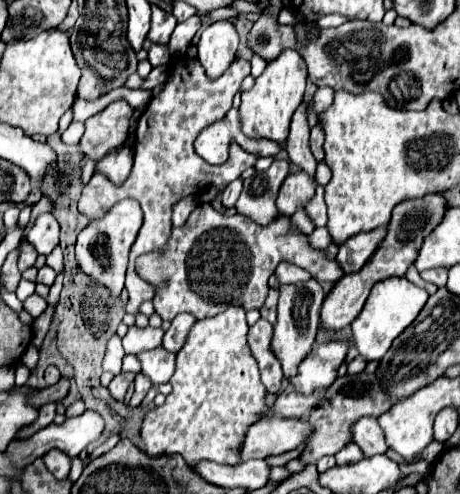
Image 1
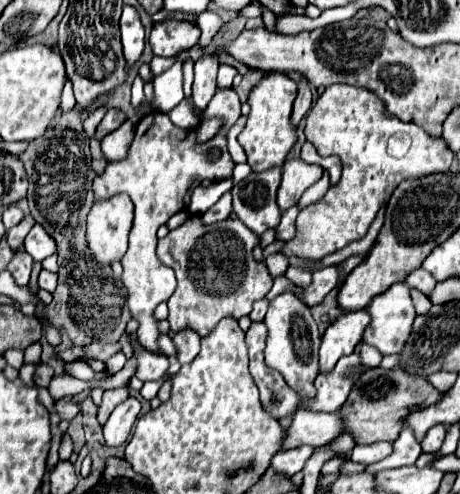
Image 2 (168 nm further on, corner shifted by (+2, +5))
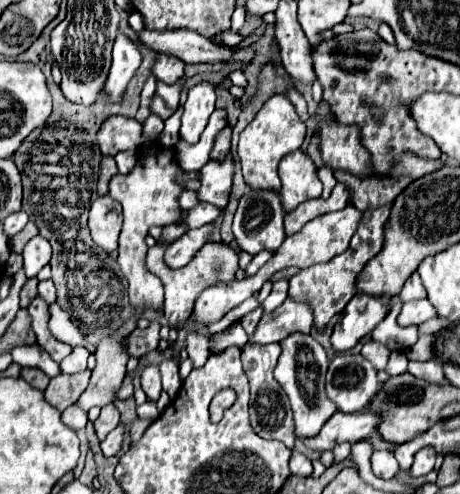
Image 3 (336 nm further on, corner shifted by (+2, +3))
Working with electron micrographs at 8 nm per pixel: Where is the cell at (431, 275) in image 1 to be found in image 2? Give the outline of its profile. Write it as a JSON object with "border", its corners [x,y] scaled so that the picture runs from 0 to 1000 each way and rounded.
{"border":[[[917,543],[900,547],[900,551],[883,563],[883,571],[887,571],[887,579],[909,583],[909,587],[922,591],[922,595],[935,595],[935,591],[943,587],[943,579],[948,579],[948,563],[939,563],[939,555],[922,551]]]}

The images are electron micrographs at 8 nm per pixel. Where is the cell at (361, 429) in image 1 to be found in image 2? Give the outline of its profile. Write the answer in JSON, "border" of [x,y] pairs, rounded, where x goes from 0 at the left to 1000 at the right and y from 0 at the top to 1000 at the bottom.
{"border":[[[813,895],[813,899],[796,899],[796,903],[770,903],[761,927],[770,935],[809,939],[809,935],[822,935],[822,931],[839,927],[848,915],[852,915],[848,895]]]}

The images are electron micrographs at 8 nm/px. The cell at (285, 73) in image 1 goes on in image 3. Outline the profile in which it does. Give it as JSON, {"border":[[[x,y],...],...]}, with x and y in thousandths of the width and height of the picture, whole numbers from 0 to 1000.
{"border":[[[617,190],[591,194],[557,239],[530,259],[517,287],[517,320],[526,332],[526,352],[535,372],[548,385],[596,385],[609,389],[609,360],[604,360],[604,332],[609,324],[648,304],[665,279],[665,251],[652,247],[635,206]]]}

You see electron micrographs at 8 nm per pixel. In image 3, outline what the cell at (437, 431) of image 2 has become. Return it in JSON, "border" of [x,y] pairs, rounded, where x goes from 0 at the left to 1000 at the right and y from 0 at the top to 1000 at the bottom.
{"border":[[[917,907],[900,927],[900,939],[891,947],[891,964],[909,968],[909,964],[930,960],[943,947],[943,935],[948,935],[948,915],[939,915],[939,907]]]}

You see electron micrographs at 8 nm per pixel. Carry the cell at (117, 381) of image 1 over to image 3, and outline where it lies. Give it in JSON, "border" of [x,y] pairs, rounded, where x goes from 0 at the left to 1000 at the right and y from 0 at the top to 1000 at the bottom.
{"border":[[[230,818],[230,822],[222,826],[213,850],[204,854],[204,870],[209,870],[213,891],[226,891],[230,879],[257,862],[257,854],[261,854],[261,838],[257,838],[257,830],[248,826],[248,818]]]}

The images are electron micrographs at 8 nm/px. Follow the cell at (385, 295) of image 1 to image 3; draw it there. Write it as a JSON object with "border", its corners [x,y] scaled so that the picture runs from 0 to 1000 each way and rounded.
{"border":[[[857,599],[852,603],[852,628],[809,668],[809,688],[839,696],[848,709],[887,709],[909,688],[909,664],[904,660],[874,664],[874,660],[861,656],[861,640],[870,632],[870,615],[874,615],[874,607],[865,599]]]}

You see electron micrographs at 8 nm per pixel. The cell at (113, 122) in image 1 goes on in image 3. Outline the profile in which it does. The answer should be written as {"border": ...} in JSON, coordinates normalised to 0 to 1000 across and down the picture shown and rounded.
{"border":[[[235,239],[209,271],[222,316],[252,316],[270,304],[291,304],[309,279],[309,255],[291,239]]]}

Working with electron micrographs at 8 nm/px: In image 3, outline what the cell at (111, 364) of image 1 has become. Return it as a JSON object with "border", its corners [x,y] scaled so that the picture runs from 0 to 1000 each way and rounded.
{"border":[[[161,704],[152,721],[143,721],[143,729],[130,737],[130,753],[135,757],[165,757],[187,749],[187,729],[191,729],[196,713],[187,704]]]}

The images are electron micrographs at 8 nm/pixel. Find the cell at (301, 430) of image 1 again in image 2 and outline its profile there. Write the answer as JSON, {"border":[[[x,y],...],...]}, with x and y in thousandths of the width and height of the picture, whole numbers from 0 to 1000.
{"border":[[[643,830],[626,870],[617,874],[609,911],[648,907],[661,899],[691,907],[691,903],[717,895],[722,887],[730,887],[743,870],[748,870],[748,862],[743,862],[743,850],[730,834],[704,838],[704,834]]]}

